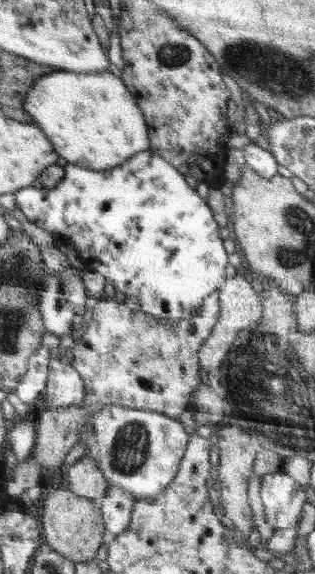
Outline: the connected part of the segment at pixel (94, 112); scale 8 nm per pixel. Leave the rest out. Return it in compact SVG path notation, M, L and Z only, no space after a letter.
M61 70L37 77L25 108L69 164L103 171L117 168L149 150L144 113L123 80L110 70L77 73Z

